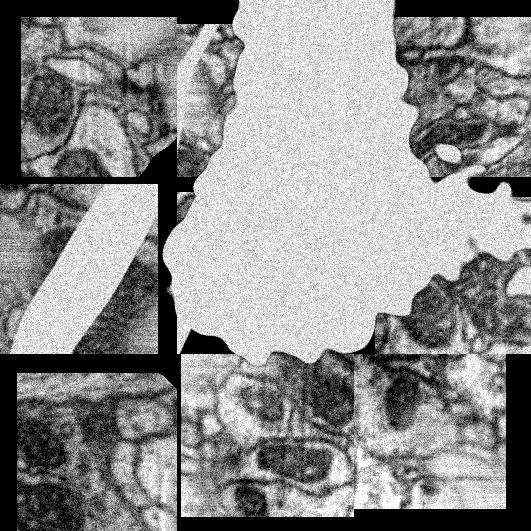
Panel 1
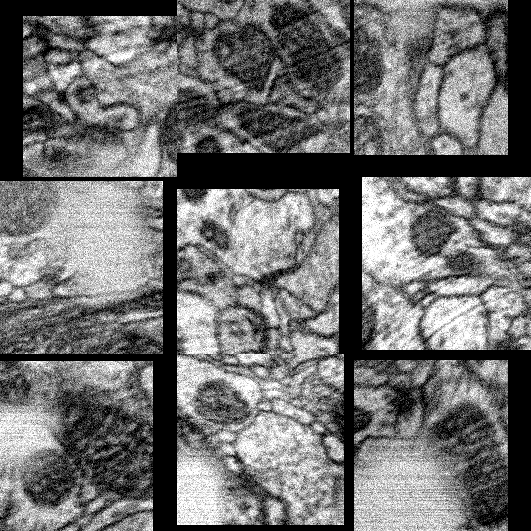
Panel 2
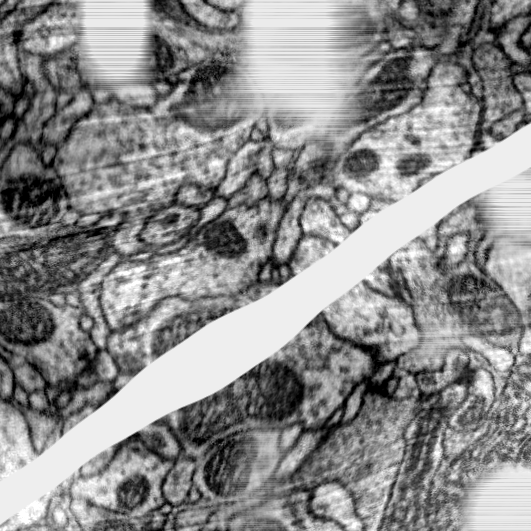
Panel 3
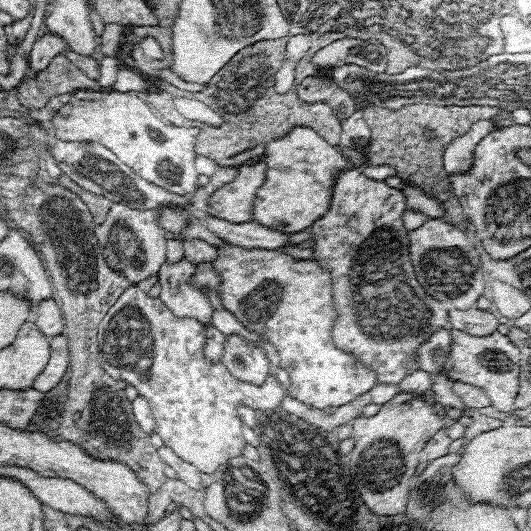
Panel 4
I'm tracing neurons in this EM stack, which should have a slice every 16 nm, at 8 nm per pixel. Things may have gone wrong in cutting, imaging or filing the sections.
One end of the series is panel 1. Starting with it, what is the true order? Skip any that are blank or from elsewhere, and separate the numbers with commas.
1, 4, 3, 2

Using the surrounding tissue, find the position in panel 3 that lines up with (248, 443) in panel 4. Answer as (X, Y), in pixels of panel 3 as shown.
(79, 217)

